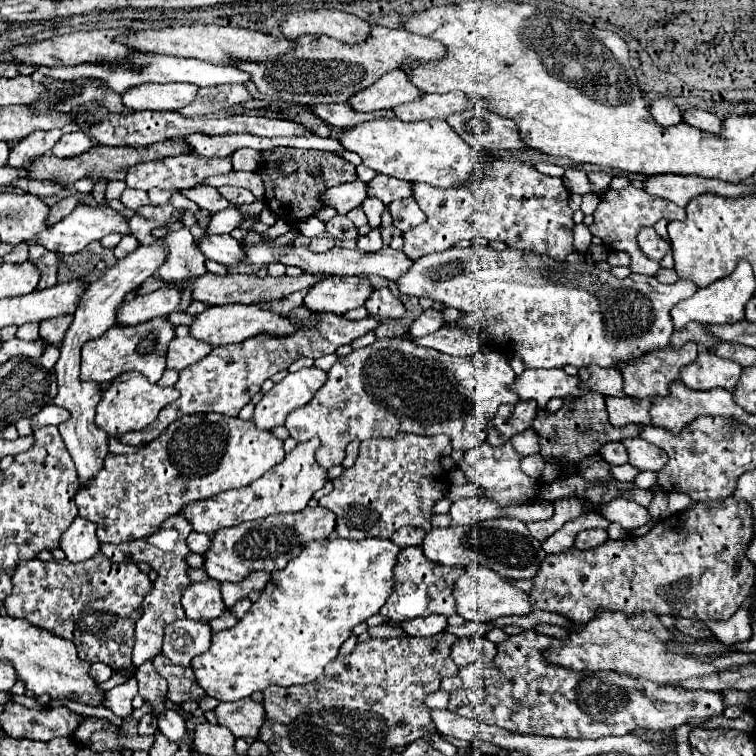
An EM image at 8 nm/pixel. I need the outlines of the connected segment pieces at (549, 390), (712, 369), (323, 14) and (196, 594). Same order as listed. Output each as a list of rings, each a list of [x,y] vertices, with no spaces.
[[[526,369],[520,377],[516,377],[510,387],[522,401],[534,399],[540,409],[552,397],[582,397],[592,389],[582,389],[580,379],[566,375],[562,369]]]
[[[702,351],[694,363],[686,365],[680,371],[682,381],[690,387],[690,389],[736,389],[738,381],[740,381],[740,373],[742,367],[730,359],[722,359],[710,351]]]
[[[300,11],[288,15],[280,31],[286,39],[302,35],[328,35],[344,43],[362,43],[370,37],[372,25],[356,15],[342,11]]]
[[[214,579],[204,583],[190,583],[182,595],[182,607],[186,617],[192,621],[210,623],[212,619],[218,619],[226,611],[220,595],[220,583]]]

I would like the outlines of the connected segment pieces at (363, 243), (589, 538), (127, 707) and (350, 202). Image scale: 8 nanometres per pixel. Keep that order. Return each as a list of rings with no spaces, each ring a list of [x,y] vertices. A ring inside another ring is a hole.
[[[374,227],[368,235],[358,239],[358,249],[382,249],[382,235],[380,235],[382,227]]]
[[[584,529],[578,533],[574,547],[576,549],[594,549],[608,539],[606,529]]]
[[[134,677],[114,689],[110,689],[106,693],[106,699],[104,699],[104,705],[108,709],[112,709],[114,715],[126,719],[130,713],[132,713],[132,699],[138,695],[138,683],[134,681]]]
[[[352,181],[342,183],[326,189],[322,195],[322,201],[326,207],[334,207],[340,215],[346,215],[350,209],[358,207],[366,199],[366,183],[364,181]]]

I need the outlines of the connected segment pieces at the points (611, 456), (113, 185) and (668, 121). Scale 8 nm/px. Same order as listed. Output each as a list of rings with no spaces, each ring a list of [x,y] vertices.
[[[606,443],[602,449],[600,449],[600,455],[606,463],[610,465],[624,465],[628,463],[628,457],[626,457],[626,447],[622,443]]]
[[[109,181],[105,191],[105,197],[107,199],[119,199],[126,187],[125,181]]]
[[[656,99],[650,105],[650,115],[654,117],[654,121],[660,127],[670,127],[670,125],[678,125],[682,121],[682,113],[676,107],[676,103],[672,99]]]

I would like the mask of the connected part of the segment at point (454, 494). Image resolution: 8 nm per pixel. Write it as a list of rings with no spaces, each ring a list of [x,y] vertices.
[[[466,483],[466,485],[452,485],[446,493],[446,497],[450,501],[460,501],[460,499],[468,499],[468,497],[474,497],[474,495],[480,495],[480,487],[474,485],[474,483]]]

